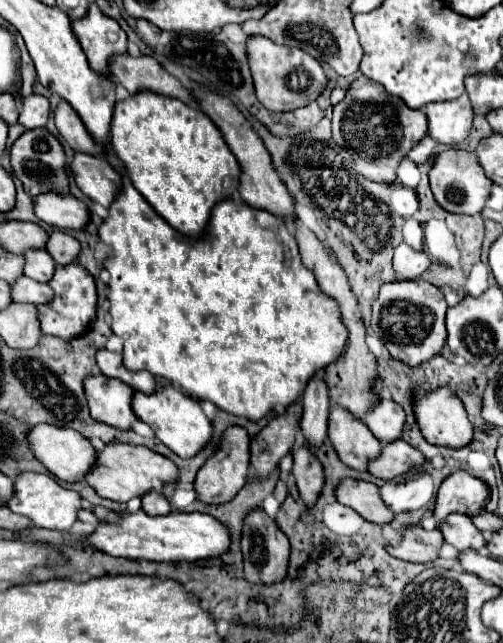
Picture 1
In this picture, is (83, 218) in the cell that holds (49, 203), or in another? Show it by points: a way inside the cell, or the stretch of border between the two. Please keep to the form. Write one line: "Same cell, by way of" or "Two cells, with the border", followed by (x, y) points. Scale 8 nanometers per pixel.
Same cell, by way of (67, 207)

